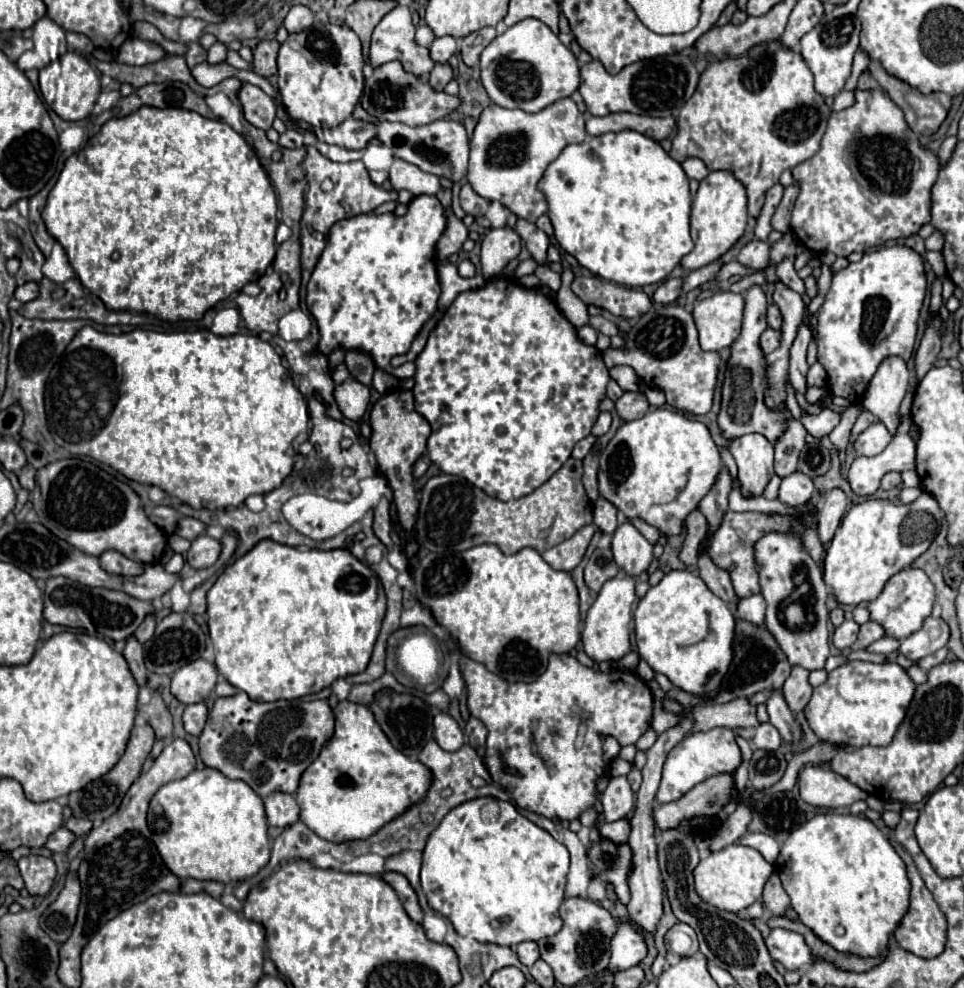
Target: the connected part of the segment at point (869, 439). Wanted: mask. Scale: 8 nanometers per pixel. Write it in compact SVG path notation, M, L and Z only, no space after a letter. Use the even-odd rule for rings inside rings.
M875 421L873 425L869 425L855 441L853 441L853 449L857 455L879 455L891 441L891 435L887 431L887 427L881 421Z

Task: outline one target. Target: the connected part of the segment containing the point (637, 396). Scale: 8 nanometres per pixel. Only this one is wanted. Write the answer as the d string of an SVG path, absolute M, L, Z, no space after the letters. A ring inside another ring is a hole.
M623 393L615 401L615 409L623 421L633 421L633 419L639 419L647 413L649 401L643 393Z

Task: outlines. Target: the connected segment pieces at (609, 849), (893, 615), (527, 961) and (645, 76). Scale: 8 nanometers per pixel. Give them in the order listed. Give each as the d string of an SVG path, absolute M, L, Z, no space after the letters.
M609 839L591 845L589 863L593 875L599 875L603 883L613 883L615 893L621 903L629 903L631 893L627 887L627 873L631 869L631 849L629 845L613 845Z
M905 567L887 581L883 593L875 601L867 603L867 611L871 615L871 621L879 623L885 629L887 637L905 639L913 635L913 631L921 629L921 623L931 615L933 601L935 601L935 587L925 575L925 571Z
M519 943L517 945L517 955L519 955L519 961L523 965L531 967L539 959L539 947L537 947L537 943Z
M675 53L667 57L655 57L655 59L631 63L617 75L609 75L601 61L591 61L581 67L579 91L585 99L587 111L597 117L619 113L619 111L647 115L647 117L669 117L673 105L681 97L685 103L685 99L693 95L697 83L699 83L699 73L695 69L693 57Z

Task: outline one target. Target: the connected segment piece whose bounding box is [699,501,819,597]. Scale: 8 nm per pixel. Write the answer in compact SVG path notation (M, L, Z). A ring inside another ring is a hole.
M803 503L801 507L797 507L795 515L769 515L769 513L735 513L735 511L725 511L721 525L717 527L717 531L713 531L711 535L707 535L705 541L709 541L709 545L705 547L705 541L701 541L699 545L699 553L707 553L711 557L711 561L725 569L733 581L733 587L737 591L739 597L749 597L761 591L759 587L759 579L757 579L757 561L753 559L753 547L757 543L757 539L761 539L761 535L773 533L773 531L781 531L781 533L791 533L791 535L803 535L803 531L807 527L815 527L817 523L807 523L805 519L809 517L809 513L813 513L813 517L819 515L819 511L815 509L815 505Z

